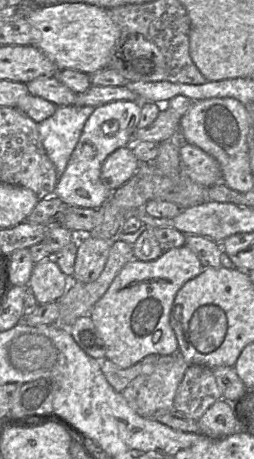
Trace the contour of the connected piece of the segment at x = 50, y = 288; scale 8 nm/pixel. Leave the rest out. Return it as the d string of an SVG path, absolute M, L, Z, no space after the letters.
M51 257L35 263L28 289L32 291L39 304L44 304L57 301L64 295L69 284L70 278Z

